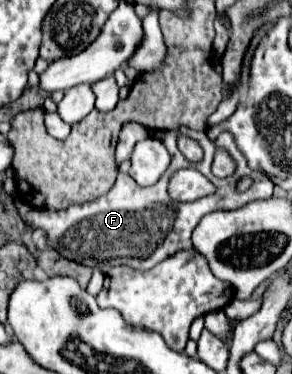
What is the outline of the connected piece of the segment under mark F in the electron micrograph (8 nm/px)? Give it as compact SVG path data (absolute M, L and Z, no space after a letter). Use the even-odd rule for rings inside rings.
M180 127L180 131L188 137L192 137L202 147L204 156L200 163L188 161L178 151L178 145L176 145L178 131L166 131L162 143L168 149L172 161L156 185L140 187L130 175L120 173L116 179L116 185L108 191L108 195L102 195L102 197L88 201L88 203L82 203L82 205L72 205L72 207L62 209L62 211L42 211L38 207L30 207L30 203L18 201L16 209L18 209L20 217L26 221L28 227L42 229L48 237L48 245L70 261L76 261L80 265L92 265L98 269L110 269L114 265L130 265L134 269L144 271L144 269L154 267L162 259L170 257L174 251L192 249L190 247L190 231L194 231L194 227L200 223L202 215L206 215L210 211L236 209L236 207L242 207L250 201L272 197L274 183L270 181L270 177L260 173L260 171L252 171L248 167L244 155L236 149L234 139L228 133L222 133L218 139L211 141L205 132L190 131L188 127ZM218 147L226 149L232 155L232 159L238 161L238 171L230 177L224 177L224 179L214 177L211 171L214 154ZM184 167L198 169L202 175L206 175L218 187L218 193L210 195L210 197L200 197L200 199L190 201L190 203L174 203L176 217L174 217L174 223L170 225L170 197L168 197L166 187L168 187L170 175L178 169L184 169ZM244 175L252 177L254 185L248 191L238 193L236 181Z

